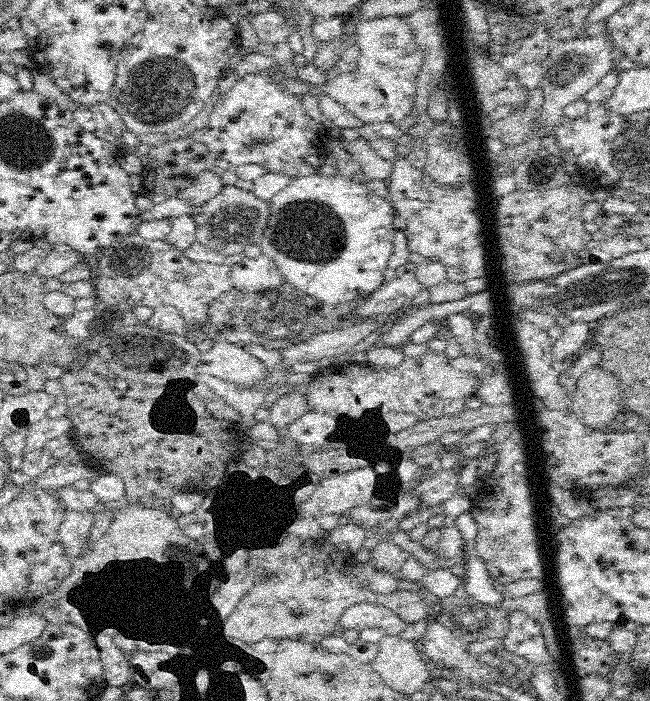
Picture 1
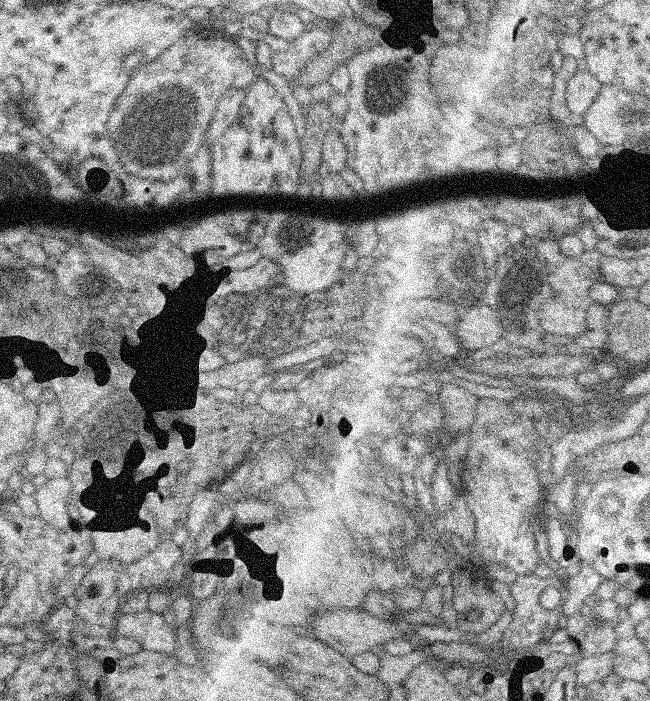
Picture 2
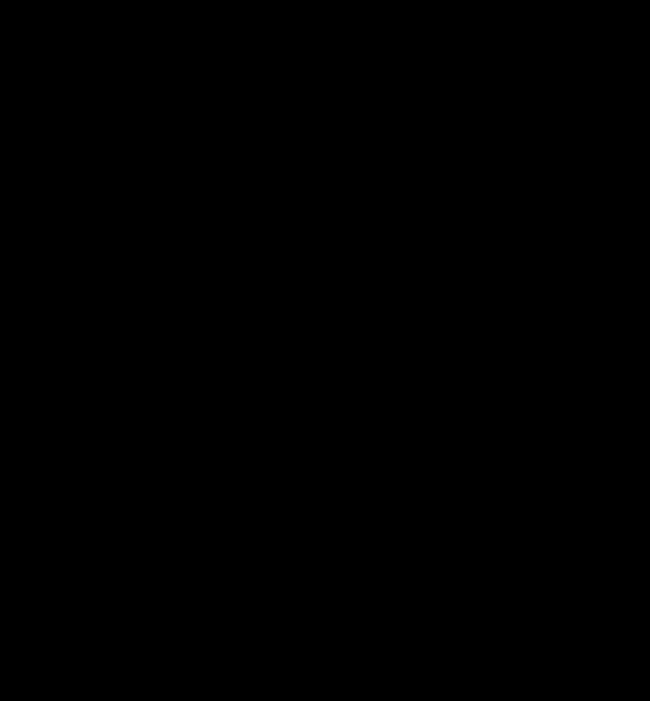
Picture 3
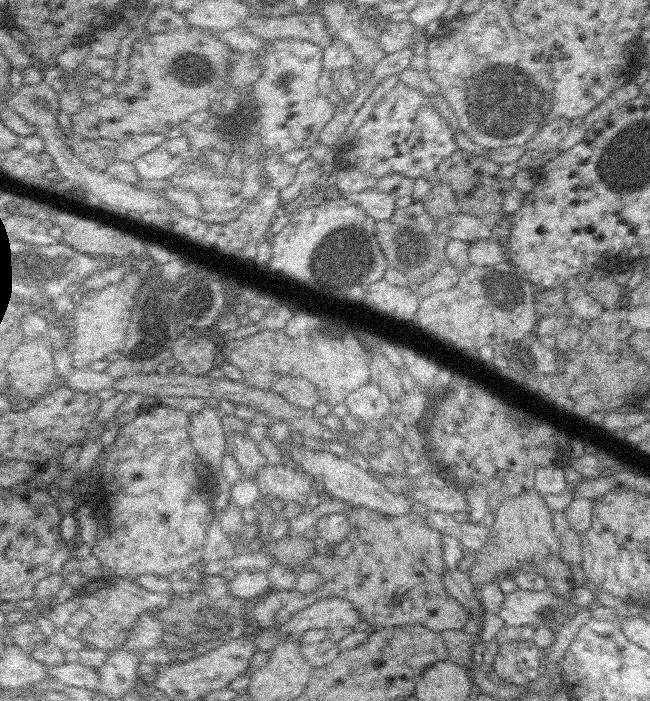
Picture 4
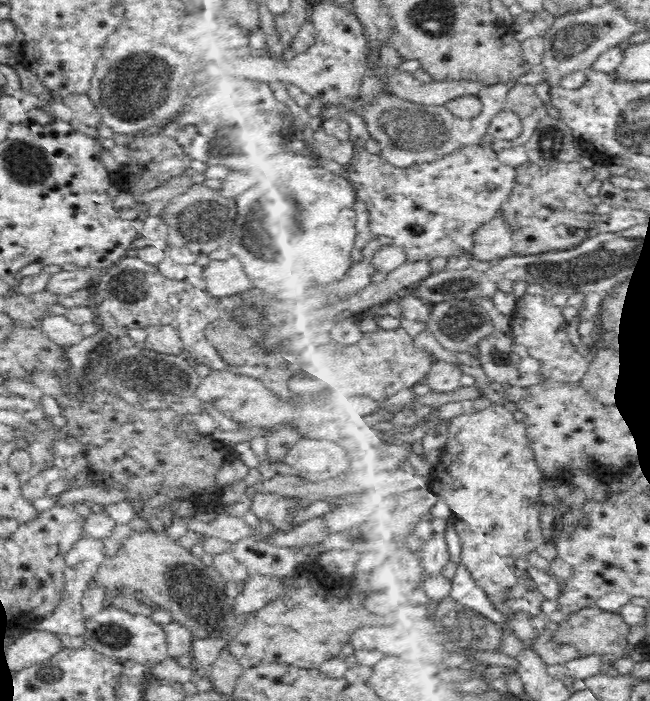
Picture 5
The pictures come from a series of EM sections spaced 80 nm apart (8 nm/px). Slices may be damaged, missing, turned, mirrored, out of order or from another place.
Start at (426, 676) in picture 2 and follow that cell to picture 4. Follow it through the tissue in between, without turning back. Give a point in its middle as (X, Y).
(285, 675)

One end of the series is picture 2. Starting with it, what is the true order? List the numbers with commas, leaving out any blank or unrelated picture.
2, 4, 1, 5

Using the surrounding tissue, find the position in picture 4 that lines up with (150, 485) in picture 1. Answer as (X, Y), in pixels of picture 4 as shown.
(510, 476)

